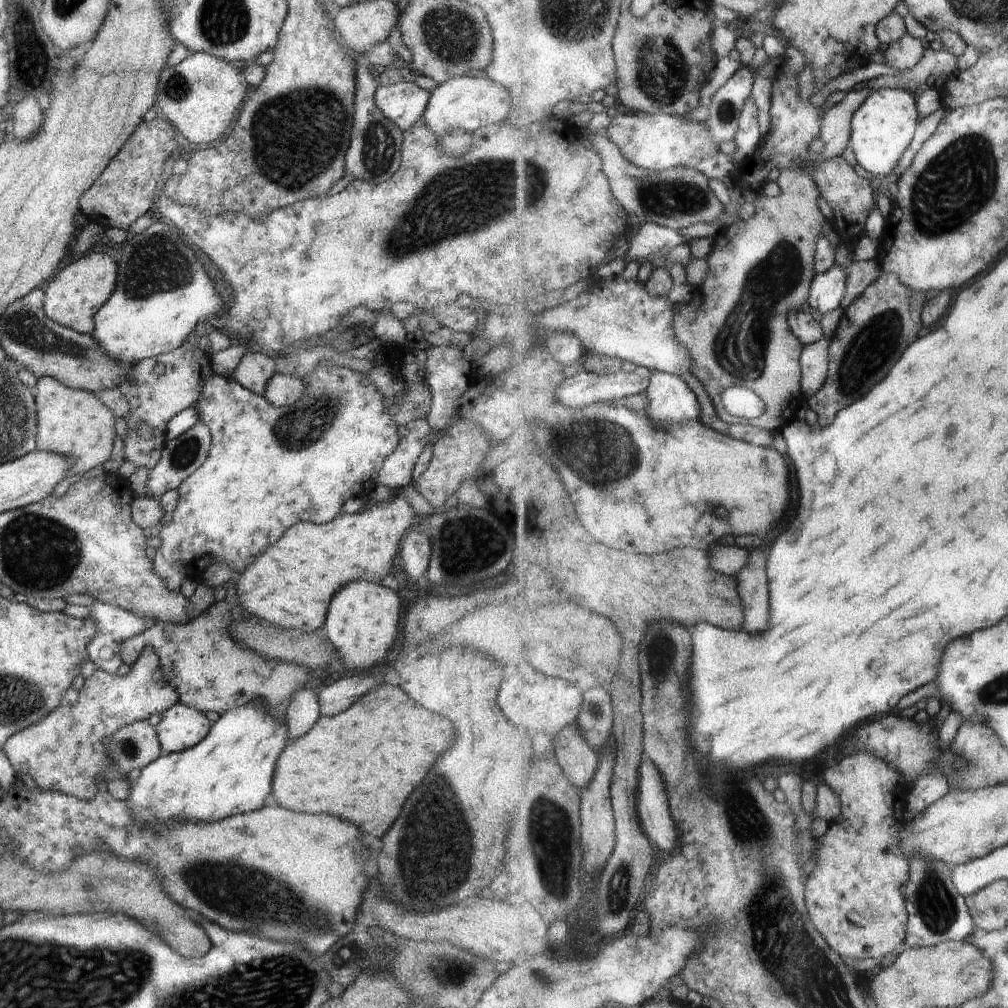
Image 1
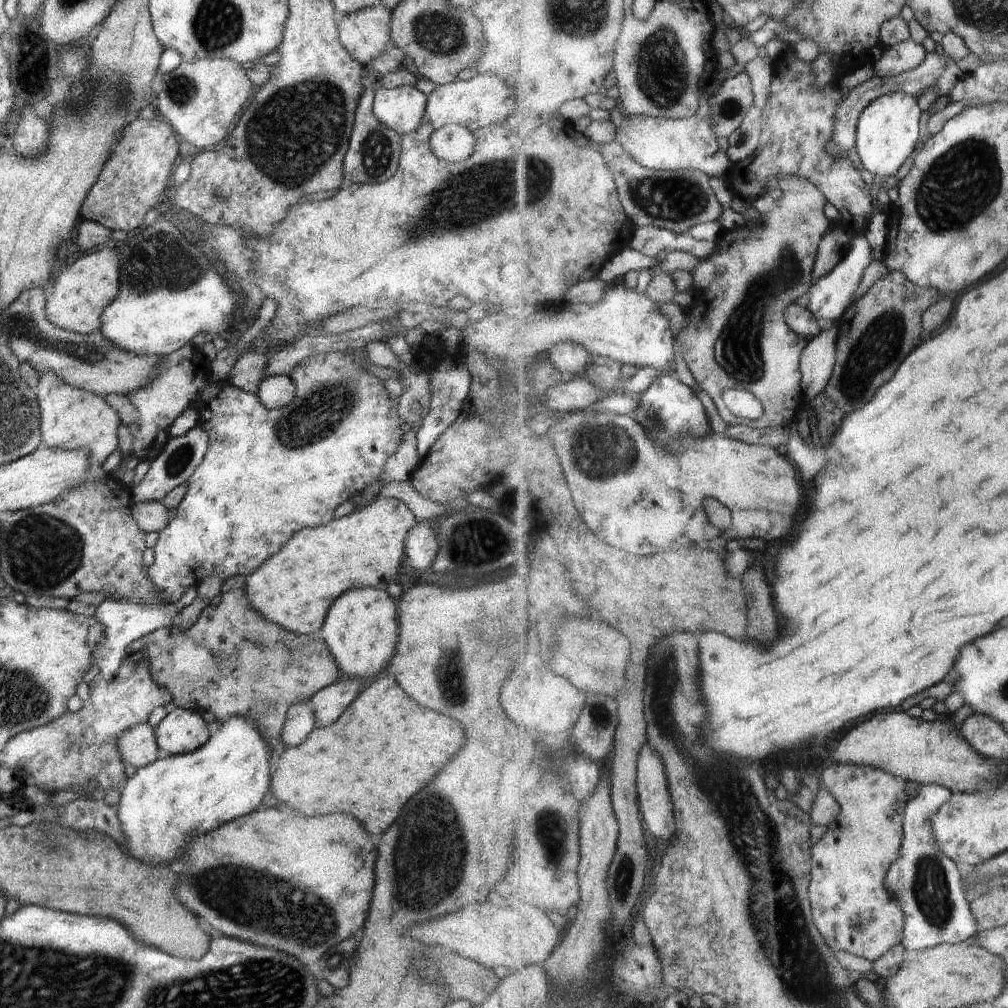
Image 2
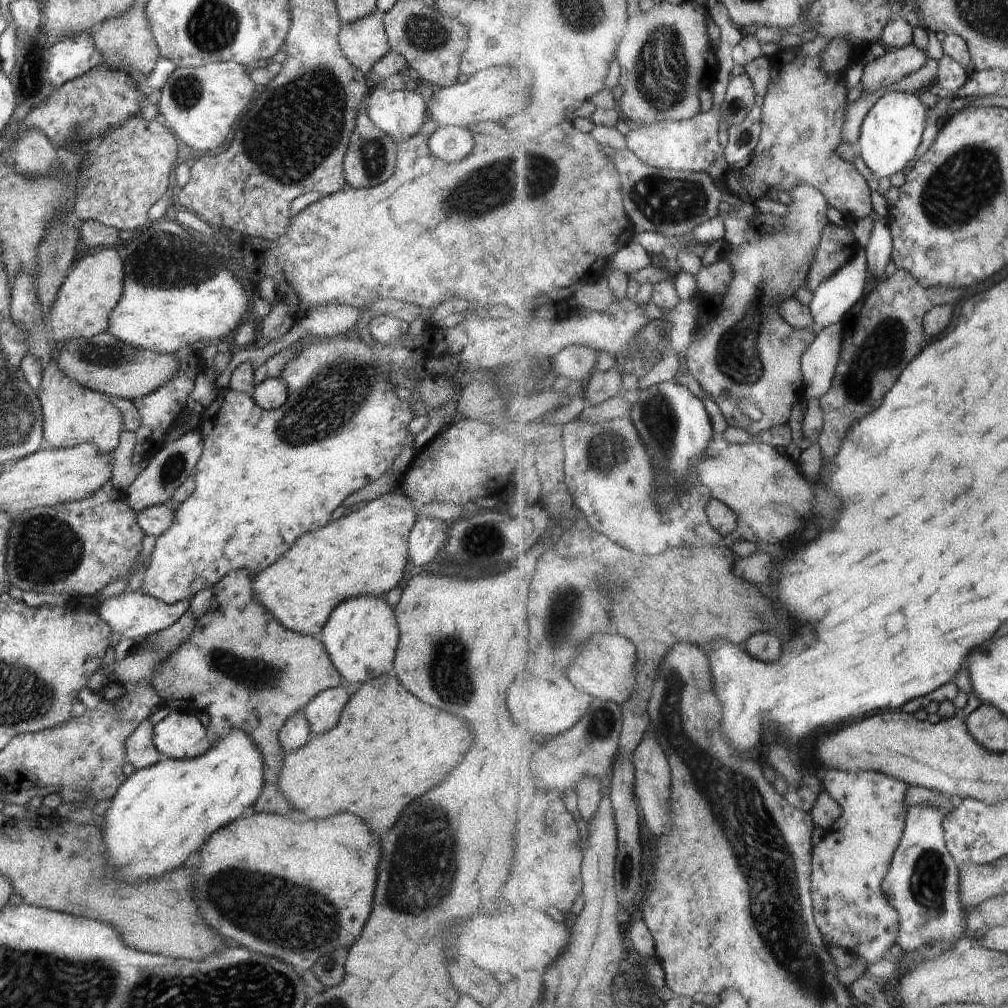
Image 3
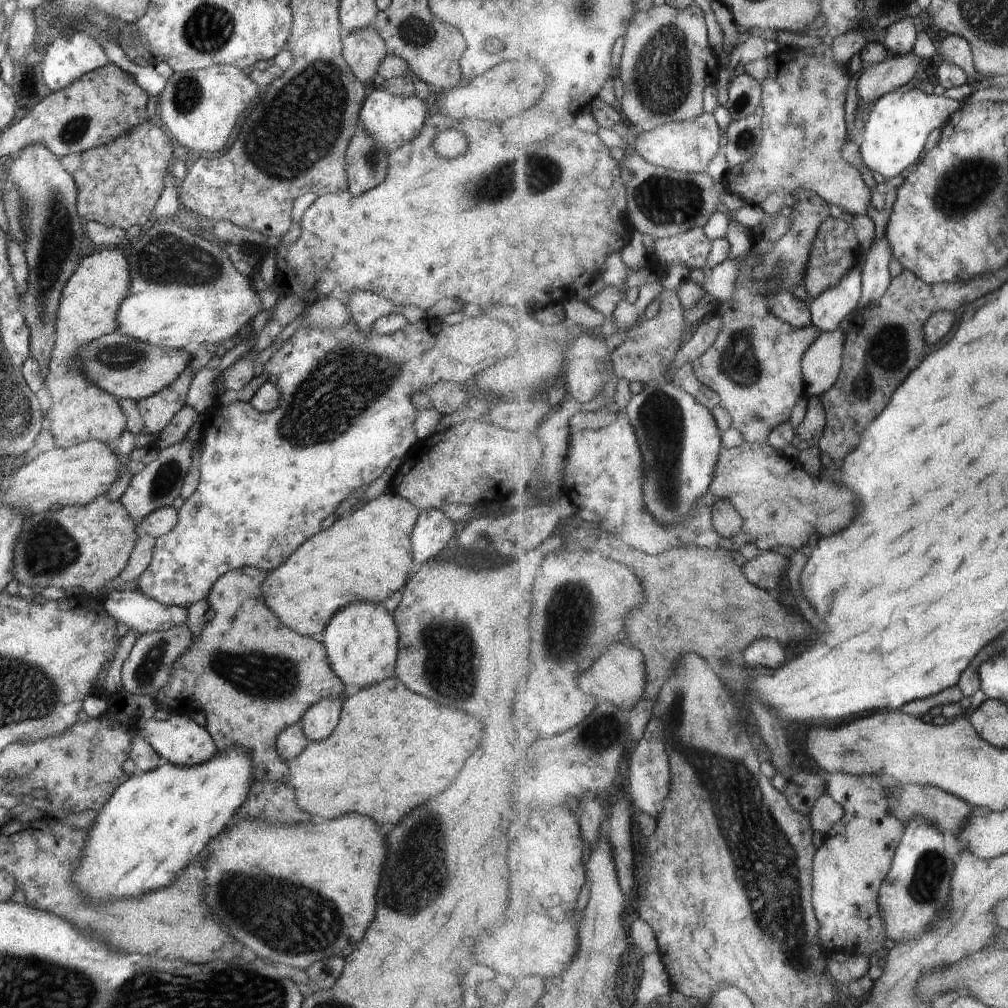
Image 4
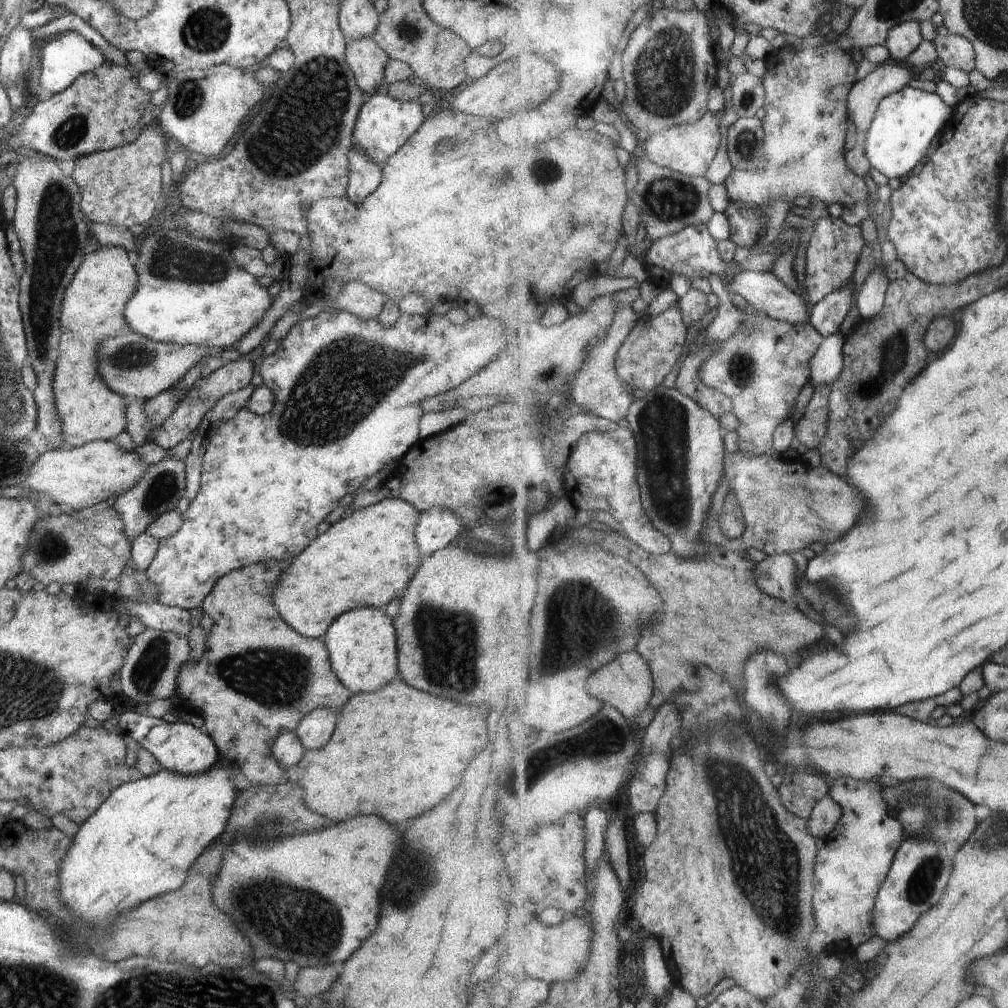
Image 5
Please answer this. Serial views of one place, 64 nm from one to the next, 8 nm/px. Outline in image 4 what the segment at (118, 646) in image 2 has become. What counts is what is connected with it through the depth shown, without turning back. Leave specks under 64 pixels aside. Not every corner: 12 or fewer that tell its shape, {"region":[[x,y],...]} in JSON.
{"region":[[138,591],[108,593],[106,612],[138,632],[187,622],[169,607]]}

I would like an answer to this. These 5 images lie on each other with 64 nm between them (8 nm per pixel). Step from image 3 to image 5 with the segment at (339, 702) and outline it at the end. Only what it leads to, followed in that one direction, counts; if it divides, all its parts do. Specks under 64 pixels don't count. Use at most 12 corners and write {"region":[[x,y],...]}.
{"region":[[338,712],[307,714],[295,733],[305,751],[324,748]]}

